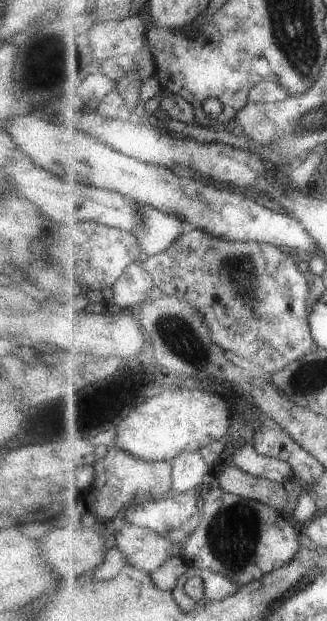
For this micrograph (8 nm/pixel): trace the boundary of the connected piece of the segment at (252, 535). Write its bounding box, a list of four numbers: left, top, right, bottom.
[182,486,301,586]

